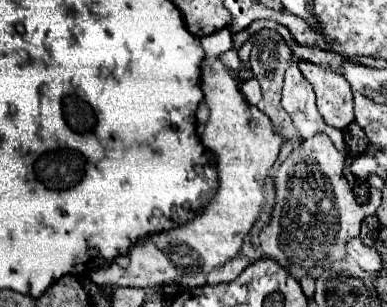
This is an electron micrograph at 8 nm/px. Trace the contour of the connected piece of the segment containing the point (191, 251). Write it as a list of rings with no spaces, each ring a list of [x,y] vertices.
[[[229,28],[217,30],[215,34],[201,38],[205,58],[201,64],[201,90],[209,106],[209,120],[205,124],[201,144],[211,150],[217,158],[219,188],[215,198],[193,220],[141,238],[129,250],[129,266],[121,270],[99,270],[90,275],[95,284],[113,286],[137,286],[155,288],[169,280],[181,276],[191,276],[197,272],[211,272],[215,266],[225,264],[241,252],[243,238],[255,224],[261,204],[263,204],[263,180],[267,170],[275,164],[283,138],[275,134],[271,120],[253,104],[249,104],[239,88],[239,72],[229,70],[221,56],[231,50]]]

